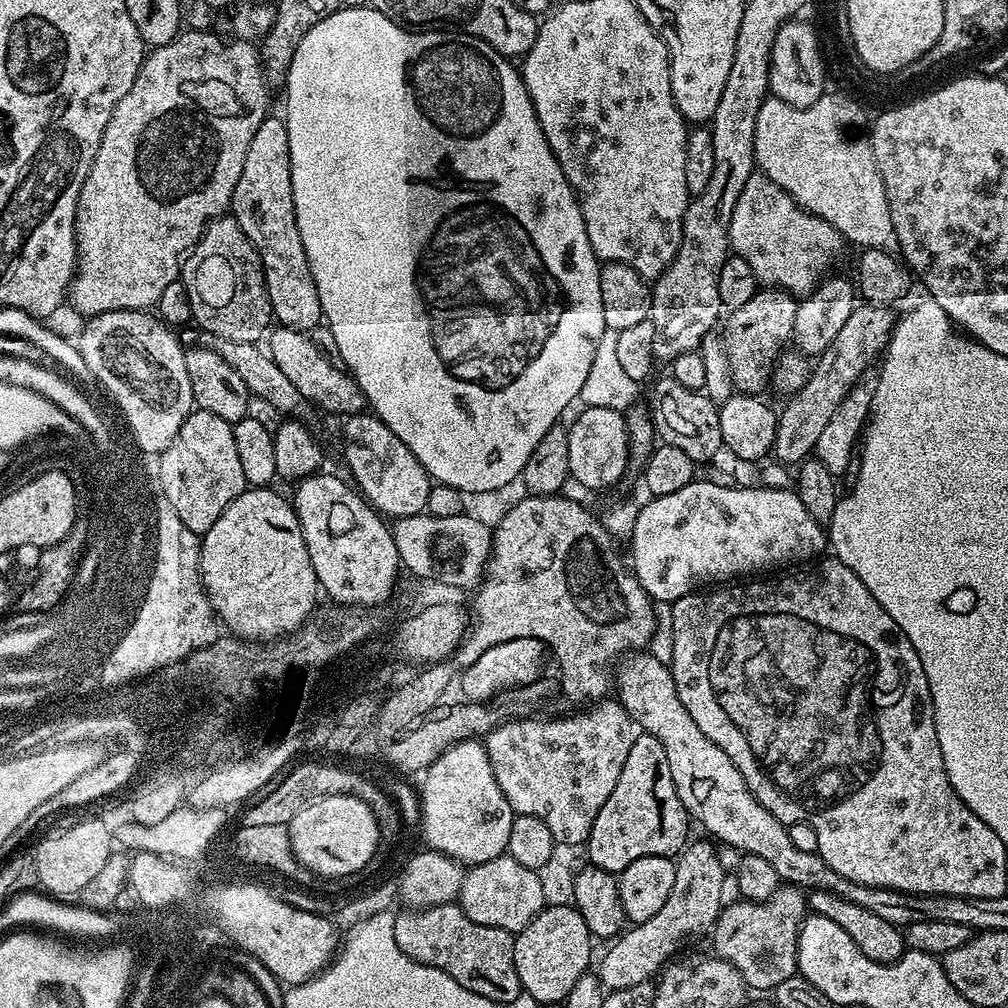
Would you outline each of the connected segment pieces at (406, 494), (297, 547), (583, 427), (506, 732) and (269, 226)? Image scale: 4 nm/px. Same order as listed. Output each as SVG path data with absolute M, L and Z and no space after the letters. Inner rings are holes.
M357 414L343 421L343 438L344 460L352 471L351 479L377 512L388 518L399 518L418 516L425 511L433 481L422 462L414 458L406 442L402 442L394 430L387 428L374 414Z
M249 487L220 515L218 522L214 522L214 526L210 526L208 532L203 533L200 540L200 579L204 581L204 592L206 593L207 603L210 605L212 611L216 613L221 625L231 635L253 642L275 641L277 638L284 638L289 633L295 632L303 626L304 621L308 619L313 608L318 603L318 597L316 597L316 592L318 593L316 571L310 562L310 554L306 550L306 542L302 534L302 526L296 517L296 509L289 501L287 504L278 493L272 491L271 487Z
M584 408L573 424L567 425L570 442L571 476L578 478L582 486L591 490L608 488L616 484L630 468L628 459L628 425L625 417L609 408Z
M615 698L598 700L589 703L583 710L573 712L576 712L573 716L560 716L557 720L546 720L547 718L505 720L493 728L483 741L484 749L488 752L490 766L494 770L494 778L498 782L506 802L512 807L513 813L516 816L542 818L542 822L546 822L550 834L556 839L557 845L560 846L564 846L564 844L583 845L587 841L590 830L594 826L594 818L598 818L598 810L602 810L606 798L610 798L610 793L614 791L614 785L618 783L618 774L622 774L622 766L626 766L626 754L630 754L630 746L634 739L634 725L630 714L621 706L620 701Z
M275 114L265 116L258 130L254 130L254 138L250 138L250 147L246 149L246 162L242 162L242 175L238 178L238 186L234 186L230 214L236 219L238 226L242 226L242 234L250 238L254 250L258 250L275 323L285 328L293 328L295 332L311 333L322 320L320 299L314 286L314 278L310 274L310 266L306 262L306 250L302 246L302 234L298 234L298 222L294 214L288 125Z

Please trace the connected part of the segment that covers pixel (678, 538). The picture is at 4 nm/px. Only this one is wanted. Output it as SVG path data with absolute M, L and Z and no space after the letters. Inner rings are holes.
M697 478L675 494L651 497L647 501L649 504L639 509L630 535L630 567L653 601L671 602L682 598L695 589L692 588L695 584L732 582L737 578L751 577L748 576L751 572L767 573L764 572L767 568L776 568L779 564L811 561L815 552L826 548L826 532L821 521L808 513L795 491L757 487L731 488L728 484L711 484L708 480Z

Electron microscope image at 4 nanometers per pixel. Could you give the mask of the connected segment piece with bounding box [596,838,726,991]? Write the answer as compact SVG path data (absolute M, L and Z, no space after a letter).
M703 839L691 841L681 849L676 860L673 889L662 909L645 923L623 931L611 943L613 945L600 964L597 963L596 973L605 989L616 991L647 983L652 978L650 976L659 973L682 946L712 930L724 908L722 896L726 870L720 862L717 847L709 839Z

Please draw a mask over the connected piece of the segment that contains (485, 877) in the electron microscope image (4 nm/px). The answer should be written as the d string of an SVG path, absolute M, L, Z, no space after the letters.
M507 854L490 858L490 862L471 865L464 873L459 906L466 918L478 922L478 926L494 926L498 930L518 933L546 907L540 876L537 869L522 866L522 862L514 862L514 858Z

